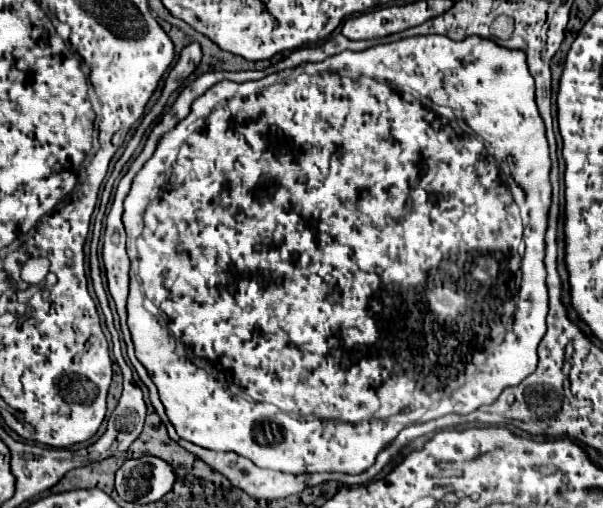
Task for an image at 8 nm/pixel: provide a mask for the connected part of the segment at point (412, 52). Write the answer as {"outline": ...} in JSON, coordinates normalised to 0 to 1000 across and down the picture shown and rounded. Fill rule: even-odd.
{"outline":[[[700,69],[653,85],[633,85],[594,104],[570,100],[531,124],[504,124],[478,140],[441,148],[428,159],[365,159],[358,171],[332,187],[318,203],[312,230],[295,238],[295,246],[262,278],[255,309],[242,317],[229,344],[222,348],[219,372],[206,392],[202,427],[212,463],[209,490],[219,514],[216,577],[209,600],[212,648],[229,711],[242,722],[249,746],[262,762],[275,817],[295,860],[305,868],[352,888],[385,888],[398,900],[411,900],[434,923],[454,923],[484,935],[534,927],[594,935],[617,919],[624,896],[680,833],[726,825],[740,813],[776,817],[796,797],[819,793],[839,762],[859,758],[892,719],[889,687],[905,656],[909,620],[902,459],[909,447],[915,364],[909,364],[912,305],[902,266],[902,238],[886,199],[886,156],[872,132],[872,108],[866,100],[836,96],[803,73],[750,81],[736,69]],[[680,175],[690,175],[693,187],[680,187]],[[710,199],[746,211],[753,219],[753,238],[716,219]],[[816,309],[826,317],[826,325],[816,317]],[[279,343],[282,348],[275,360],[262,368],[262,356]],[[833,344],[849,348],[852,388],[846,368],[833,368]],[[862,470],[869,470],[872,484],[866,514],[859,498]],[[226,494],[232,498],[235,565],[229,553]],[[235,569],[242,585],[262,604],[265,636],[235,604]],[[852,573],[862,573],[859,589],[852,585],[856,604],[842,604],[842,577]],[[285,663],[312,683],[315,695],[308,707],[299,707],[289,695]]]}

